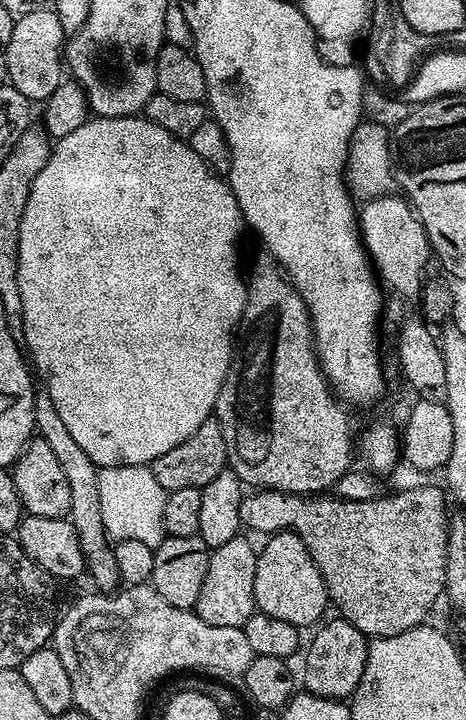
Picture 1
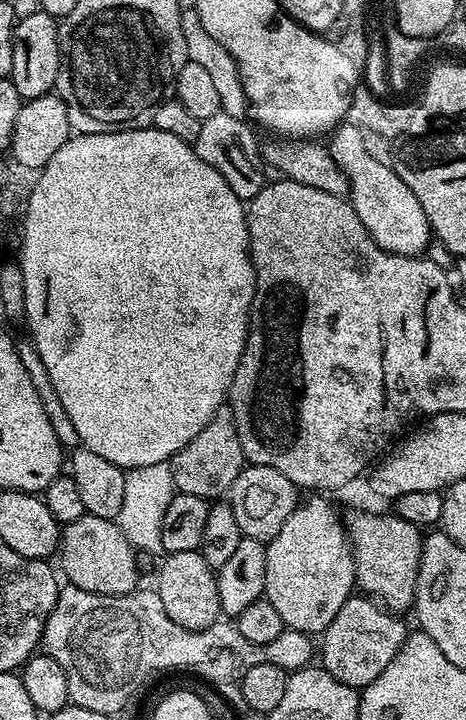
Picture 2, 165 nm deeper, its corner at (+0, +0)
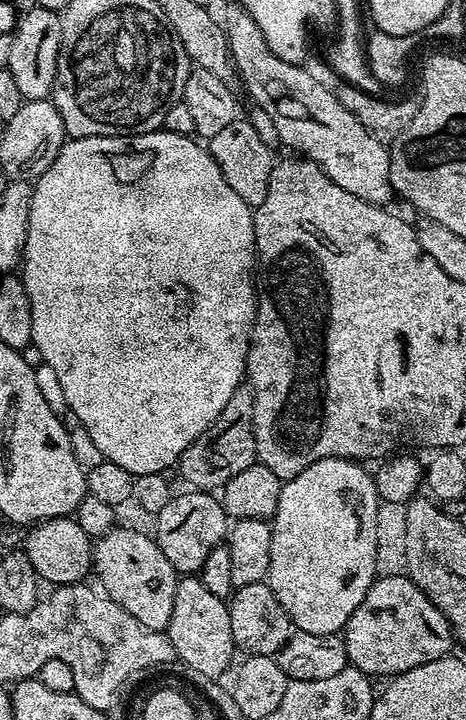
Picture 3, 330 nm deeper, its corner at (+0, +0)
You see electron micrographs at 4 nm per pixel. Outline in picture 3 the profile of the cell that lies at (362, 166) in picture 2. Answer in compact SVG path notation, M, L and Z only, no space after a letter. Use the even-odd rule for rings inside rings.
M233 4L227 8L224 16L222 15L222 27L225 31L225 36L227 38L228 49L231 52L233 64L236 67L237 75L240 81L240 84L244 86L245 90L248 92L249 96L254 100L252 101L255 104L255 107L258 107L267 114L267 117L270 118L272 124L273 132L276 134L277 141L282 145L286 145L294 150L298 150L299 155L305 156L307 159L312 160L316 165L319 166L327 177L331 181L334 181L344 190L350 192L350 194L355 194L358 198L362 198L363 201L368 201L371 204L379 204L381 206L387 205L388 200L393 199L394 193L392 191L392 183L389 180L389 158L391 156L391 151L387 148L387 145L383 142L380 142L358 122L356 117L354 117L338 100L335 91L328 88L323 88L319 85L310 74L308 74L306 68L300 64L292 64L288 62L282 62L273 52L270 50L269 46L266 44L266 40L262 36L262 30L258 29L258 24L254 22L254 18L245 11L243 7L239 4Z

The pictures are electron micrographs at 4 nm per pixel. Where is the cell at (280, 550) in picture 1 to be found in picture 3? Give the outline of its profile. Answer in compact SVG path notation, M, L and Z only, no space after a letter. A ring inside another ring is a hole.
M322 458L280 485L276 512L270 518L270 570L266 583L293 625L306 634L343 633L350 614L362 606L366 590L376 581L376 531L380 528L382 501L373 473L364 468L355 460Z

